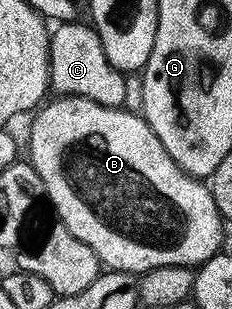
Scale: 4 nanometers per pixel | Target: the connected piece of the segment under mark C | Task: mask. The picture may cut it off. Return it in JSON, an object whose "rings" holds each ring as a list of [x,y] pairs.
{"rings":[[[88,22],[59,23],[49,36],[49,85],[58,96],[78,95],[104,107],[121,107],[125,99],[125,79],[103,53],[97,32]]]}

